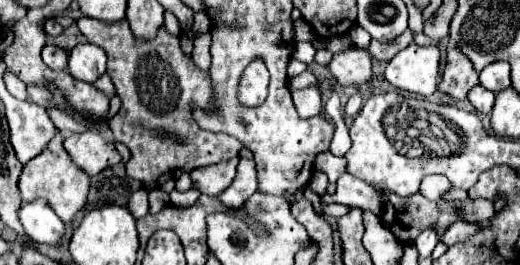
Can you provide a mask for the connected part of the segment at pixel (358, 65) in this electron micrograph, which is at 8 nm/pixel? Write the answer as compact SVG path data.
M349 49L345 53L333 55L329 71L339 85L361 85L369 83L373 77L371 57L363 49Z

